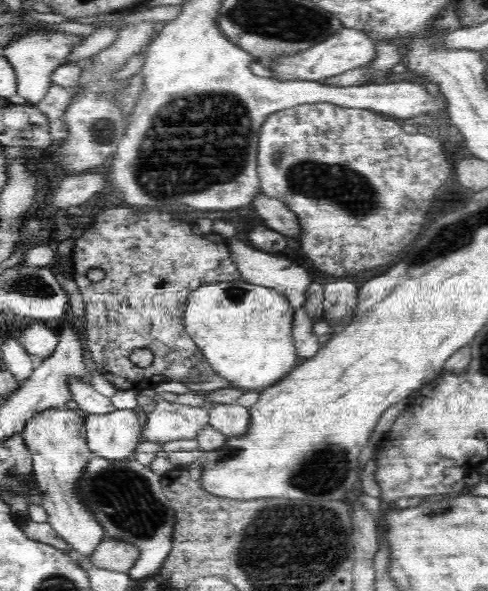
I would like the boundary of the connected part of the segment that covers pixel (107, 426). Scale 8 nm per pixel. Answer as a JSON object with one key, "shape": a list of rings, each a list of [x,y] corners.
{"shape":[[[121,409],[109,414],[84,415],[88,448],[95,456],[116,462],[134,455],[138,446],[138,414]]]}

